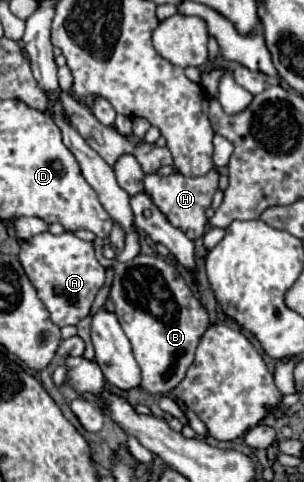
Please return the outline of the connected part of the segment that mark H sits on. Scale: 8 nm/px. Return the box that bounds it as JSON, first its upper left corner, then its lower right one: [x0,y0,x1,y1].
[144,170,218,240]

